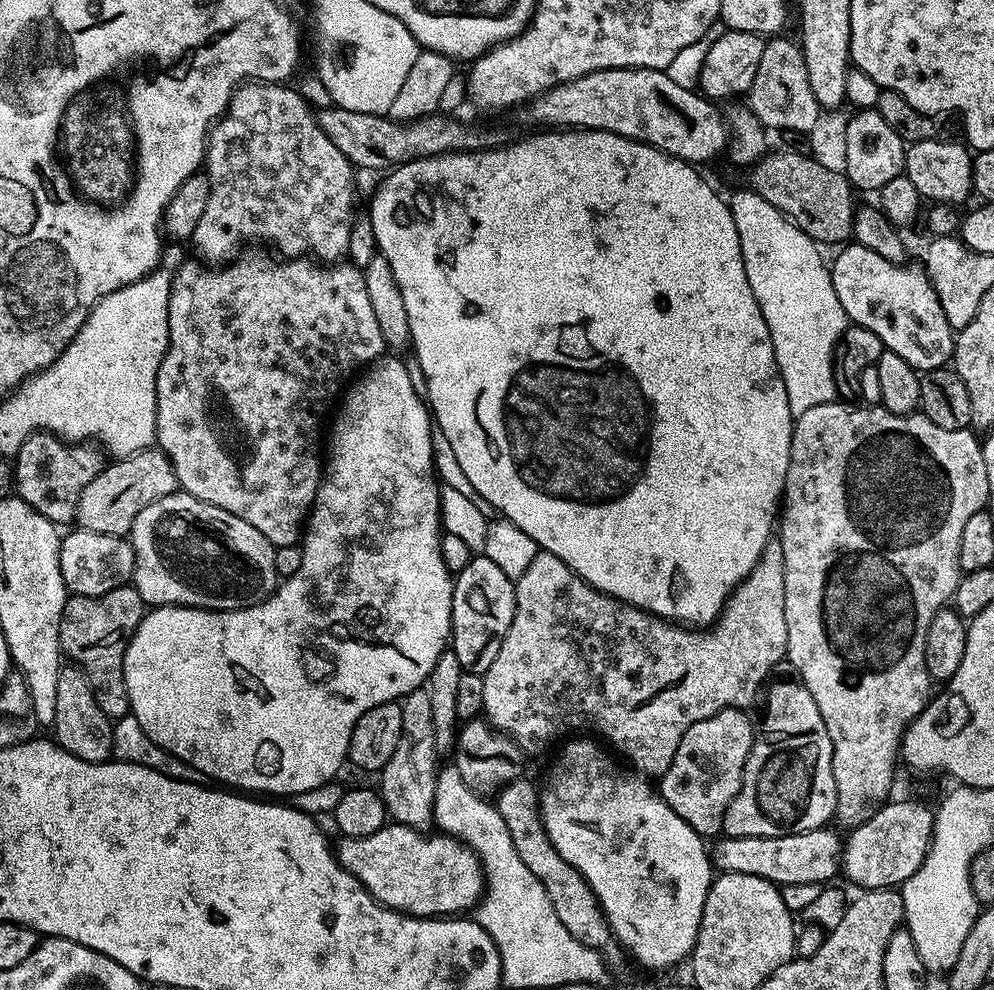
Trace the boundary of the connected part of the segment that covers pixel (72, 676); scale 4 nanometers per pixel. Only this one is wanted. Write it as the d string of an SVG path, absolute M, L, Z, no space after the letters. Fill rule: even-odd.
M79 666L61 667L58 674L58 698L54 706L54 722L50 726L51 731L56 731L55 743L86 762L103 764L113 755L113 725L113 721L108 719L102 706L98 706L94 698L94 690L83 668Z

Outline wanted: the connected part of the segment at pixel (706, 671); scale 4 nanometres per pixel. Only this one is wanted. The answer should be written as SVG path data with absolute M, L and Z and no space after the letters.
M769 539L767 546L762 550L760 561L752 567L752 572L742 583L733 590L724 609L716 617L711 626L703 630L693 630L688 626L681 626L676 622L660 619L649 612L643 612L632 604L624 604L604 592L599 592L588 584L582 577L577 576L566 562L543 550L537 551L534 562L526 566L526 574L522 574L515 580L516 609L514 618L510 622L510 630L502 638L502 646L498 646L498 655L494 662L490 662L490 670L484 672L484 685L482 686L482 698L484 699L483 715L493 728L505 734L516 743L525 753L544 752L559 736L567 737L568 728L573 728L576 734L595 734L597 737L605 736L626 759L637 773L648 778L659 778L670 766L674 758L674 750L678 750L678 742L682 742L682 734L694 726L694 722L702 722L702 718L710 718L718 714L724 708L747 709L748 703L756 696L760 687L765 687L764 679L771 674L772 668L776 668L788 655L788 643L786 642L786 602L784 601L784 559L782 558L782 546L779 539Z

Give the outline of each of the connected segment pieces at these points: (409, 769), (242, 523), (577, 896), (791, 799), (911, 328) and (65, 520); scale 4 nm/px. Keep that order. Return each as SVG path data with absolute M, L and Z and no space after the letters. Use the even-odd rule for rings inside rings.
M426 690L409 692L407 696L399 701L402 710L402 732L398 739L397 749L390 755L389 761L384 768L378 772L380 784L378 791L384 800L384 808L389 817L395 823L405 824L407 828L417 830L427 829L427 824L433 823L432 807L434 806L434 790L436 789L436 774L438 771L438 753L436 750L436 739L434 738L434 713L430 707L430 694Z
M183 490L158 498L141 510L132 523L130 543L136 555L131 583L148 606L210 608L213 612L232 614L237 608L253 608L255 604L261 604L278 587L275 547L267 538L250 526L250 522Z
M524 779L512 780L494 796L498 814L502 814L502 822L506 822L506 830L510 830L510 842L514 842L514 850L518 850L518 858L526 862L530 874L534 874L534 878L542 882L554 906L554 914L558 914L558 922L562 922L562 926L570 930L572 937L587 948L604 950L608 943L610 945L613 943L614 937L604 920L600 903L596 901L596 895L592 893L588 883L580 877L576 868L571 868L554 850L544 830L544 823L540 820L537 787L533 787L530 781Z
M799 679L780 680L772 689L769 687L768 701L764 704L764 717L761 718L760 724L758 720L758 731L755 733L752 741L752 749L746 758L746 766L742 774L742 786L738 790L738 794L734 794L734 798L730 802L730 806L724 815L723 835L726 836L785 836L786 834L794 834L795 832L805 832L806 830L814 830L815 828L823 828L831 821L836 814L836 787L834 786L834 770L832 769L832 743L830 742L830 734L826 730L826 726L822 722L822 714L818 714L818 706L814 702L814 698L810 694L810 690L806 690L806 686L801 684Z
M855 242L844 247L839 249L841 252L837 254L836 261L831 261L830 275L838 294L838 302L849 321L857 328L865 328L874 333L884 343L887 351L901 356L917 373L923 374L945 367L954 356L954 330L942 314L936 291L932 289L923 267L904 268L900 264L891 264L886 258L874 254L874 250Z
M43 430L19 441L18 448L20 453L14 459L14 488L19 497L50 523L71 525L76 519L82 490L86 490L106 466L105 453L95 443L69 442Z

